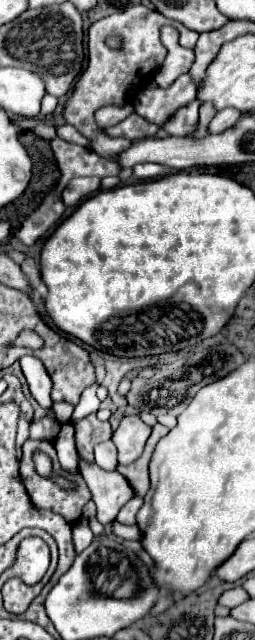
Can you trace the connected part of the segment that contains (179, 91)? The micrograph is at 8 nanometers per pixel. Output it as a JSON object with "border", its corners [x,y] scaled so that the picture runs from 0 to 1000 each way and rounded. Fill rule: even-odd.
{"border":[[[745,116],[698,119],[667,138],[573,138],[525,153],[525,172],[573,188],[635,197],[682,172],[769,153],[769,128]]]}

